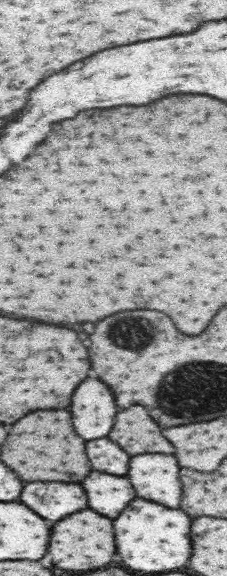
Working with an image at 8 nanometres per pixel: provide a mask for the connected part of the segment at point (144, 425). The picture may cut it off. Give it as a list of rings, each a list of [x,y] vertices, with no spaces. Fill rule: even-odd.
[[[130,406],[120,410],[110,438],[118,442],[130,456],[144,452],[172,454],[174,446],[162,436],[160,426],[148,416],[144,406]]]

